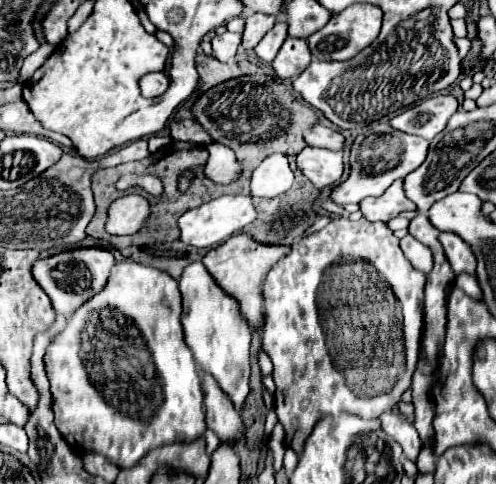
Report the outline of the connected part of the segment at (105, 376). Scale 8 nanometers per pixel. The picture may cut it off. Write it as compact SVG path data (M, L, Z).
M119 262L115 264L115 270L111 272L111 278L103 292L99 292L95 298L91 298L87 304L83 304L73 318L69 320L67 328L55 342L51 344L51 350L47 350L47 374L51 380L51 394L53 394L52 410L55 412L54 423L61 436L77 450L81 452L95 452L103 454L111 464L129 468L135 466L137 460L141 460L149 450L159 448L163 444L173 442L187 442L195 440L205 434L205 410L203 410L203 390L201 390L201 376L197 372L195 360L191 356L191 350L187 348L183 340L183 326L181 326L181 294L177 280L173 280L167 272L161 272L157 268L145 268L135 262Z

